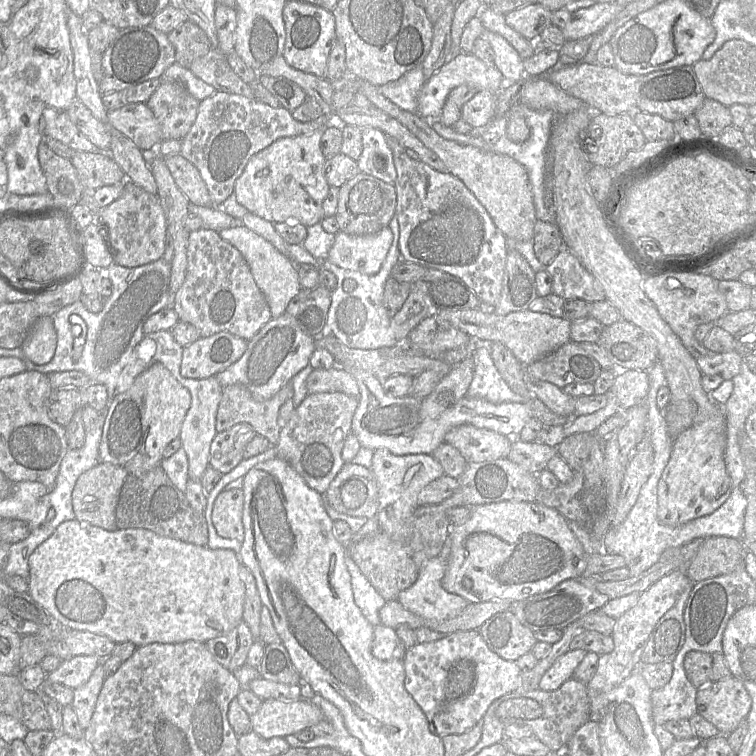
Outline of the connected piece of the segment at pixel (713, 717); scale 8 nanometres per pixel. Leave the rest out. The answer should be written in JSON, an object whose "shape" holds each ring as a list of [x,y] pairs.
{"shape":[[[731,675],[719,681],[711,681],[705,687],[698,689],[696,705],[697,712],[718,729],[718,735],[729,735],[741,722],[746,720],[752,699],[743,682]]]}

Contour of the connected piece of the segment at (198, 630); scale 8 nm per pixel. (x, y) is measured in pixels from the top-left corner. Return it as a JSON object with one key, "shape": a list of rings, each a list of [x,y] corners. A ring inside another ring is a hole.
{"shape":[[[73,519],[62,522],[52,535],[42,542],[30,555],[28,560],[28,593],[45,609],[52,618],[52,621],[58,625],[103,635],[116,644],[132,642],[136,647],[140,647],[151,643],[182,643],[189,640],[205,643],[210,639],[227,634],[243,621],[245,584],[239,576],[241,564],[240,553],[238,555],[231,549],[211,549],[207,546],[198,546],[161,536],[144,528],[108,531],[101,527]]]}

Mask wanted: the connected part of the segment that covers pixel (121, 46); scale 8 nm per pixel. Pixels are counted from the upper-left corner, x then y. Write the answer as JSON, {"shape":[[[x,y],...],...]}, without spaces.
{"shape":[[[151,25],[120,29],[101,59],[101,78],[98,86],[102,94],[125,92],[128,88],[147,80],[160,79],[165,70],[176,62],[175,51],[167,34]]]}

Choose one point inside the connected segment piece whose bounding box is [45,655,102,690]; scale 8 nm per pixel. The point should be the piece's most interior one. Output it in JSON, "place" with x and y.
{"place":[74,672]}

